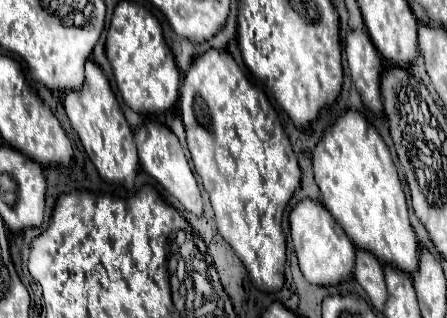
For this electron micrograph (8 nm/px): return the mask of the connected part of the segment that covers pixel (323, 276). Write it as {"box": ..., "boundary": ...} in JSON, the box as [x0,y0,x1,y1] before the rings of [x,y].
{"box":[289,200,355,284],"boundary":[[[303,200],[289,214],[291,242],[299,258],[299,268],[311,284],[339,284],[355,266],[355,244],[345,236],[345,230],[329,216],[329,210],[319,200]]]}

